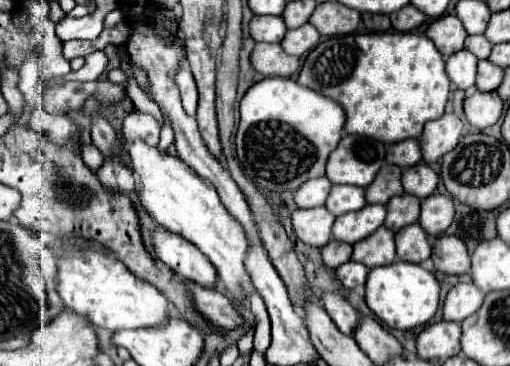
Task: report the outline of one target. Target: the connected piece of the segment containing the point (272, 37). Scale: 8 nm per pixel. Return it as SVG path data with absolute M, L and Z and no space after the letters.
M254 16L250 22L250 34L256 42L282 42L286 32L282 16Z

